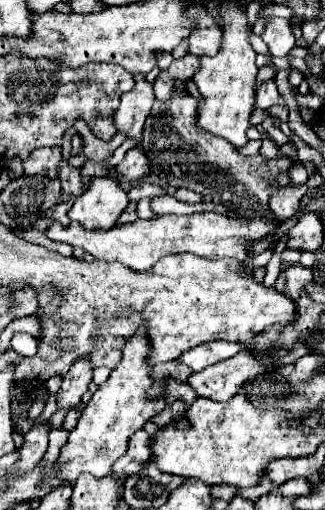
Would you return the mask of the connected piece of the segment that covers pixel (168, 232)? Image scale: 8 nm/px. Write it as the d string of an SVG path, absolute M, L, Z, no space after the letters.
M197 212L189 216L165 214L151 220L135 220L131 224L113 226L109 230L87 230L81 228L81 224L77 222L71 222L69 226L63 226L61 222L53 222L47 236L51 240L67 242L71 246L83 248L85 252L93 254L101 262L119 262L137 272L147 272L165 256L175 254L195 254L205 260L221 260L229 256L229 258L237 258L239 262L245 262L245 252L247 252L245 242L261 240L263 236L273 232L273 228L275 228L273 216L239 220L215 212Z

